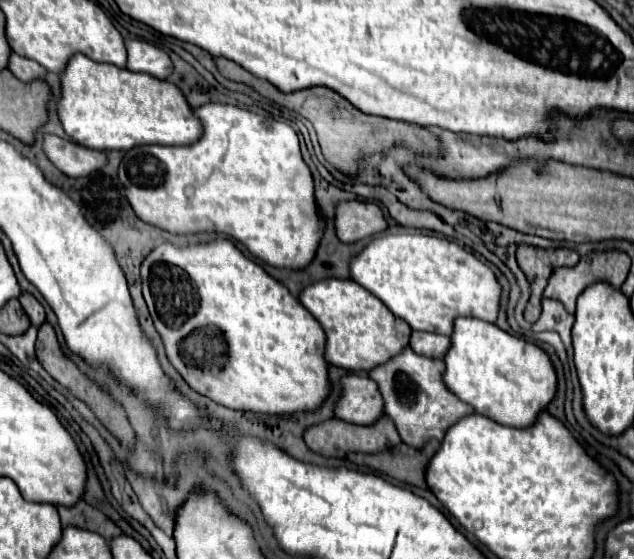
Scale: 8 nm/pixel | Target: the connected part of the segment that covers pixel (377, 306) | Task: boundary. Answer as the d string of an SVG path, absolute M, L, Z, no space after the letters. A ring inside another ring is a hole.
M324 279L306 287L300 303L320 321L326 331L326 361L348 371L370 371L380 363L392 359L408 347L412 329L400 321L380 299L364 291L352 279Z

